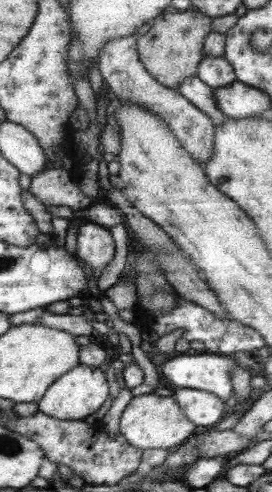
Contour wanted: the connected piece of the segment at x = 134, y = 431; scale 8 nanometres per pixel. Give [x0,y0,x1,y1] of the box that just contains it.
[120,393,197,450]

